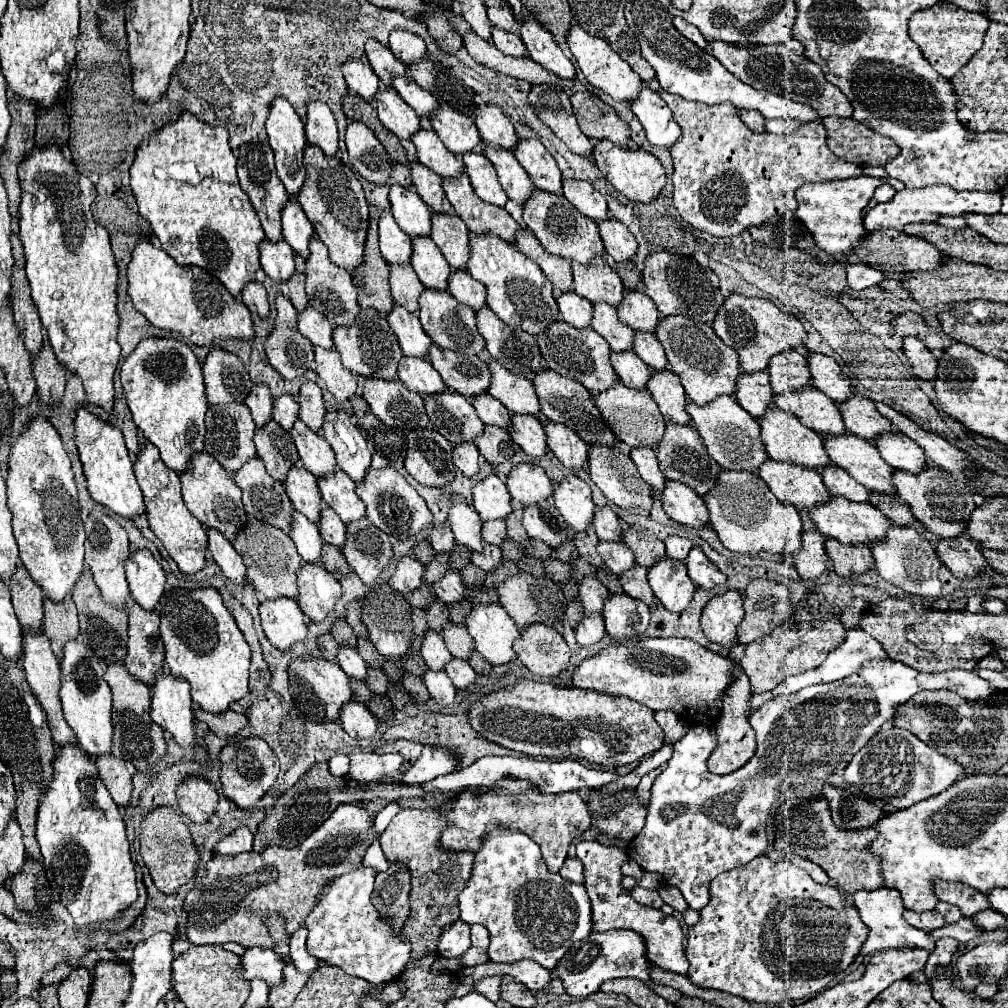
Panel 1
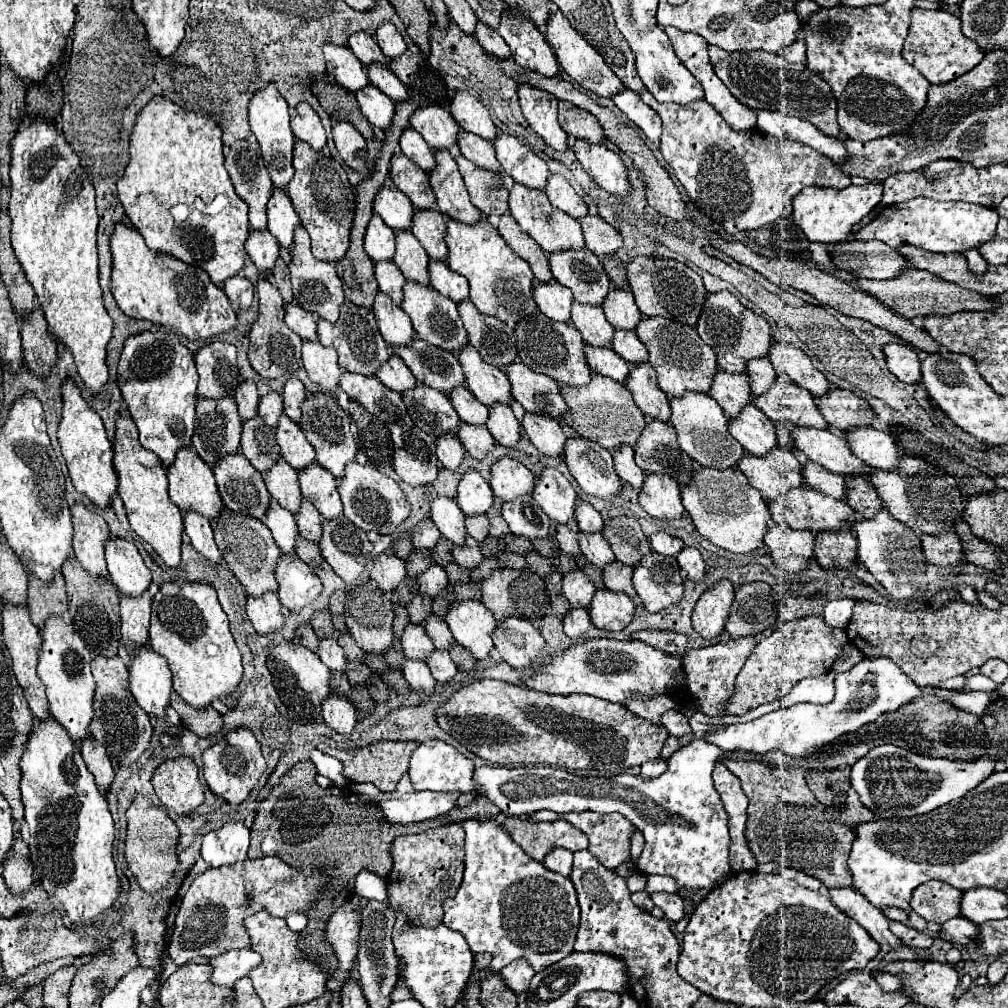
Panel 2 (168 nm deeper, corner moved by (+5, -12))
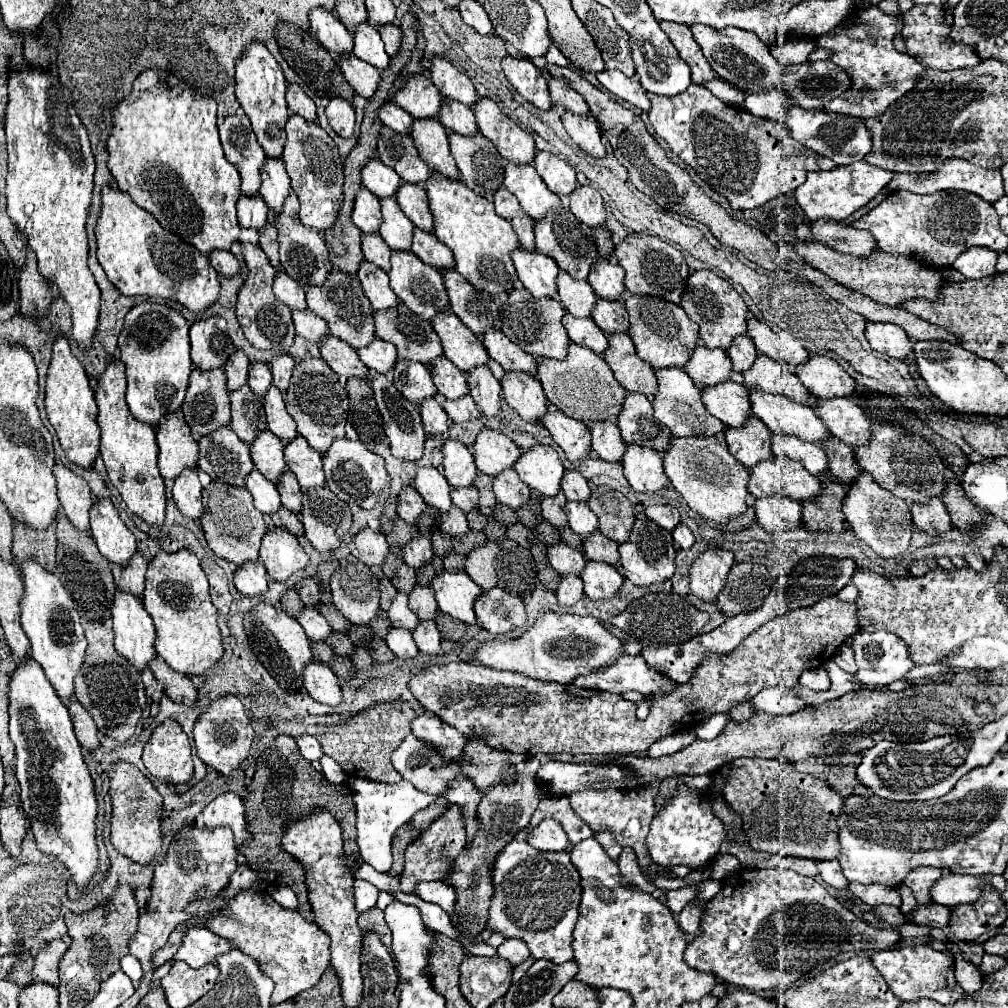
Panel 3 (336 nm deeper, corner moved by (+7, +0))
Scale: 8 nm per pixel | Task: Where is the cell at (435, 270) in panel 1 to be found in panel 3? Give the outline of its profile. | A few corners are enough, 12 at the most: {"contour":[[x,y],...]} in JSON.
{"contour":[[395,198],[381,200],[381,238],[411,252],[413,222]]}

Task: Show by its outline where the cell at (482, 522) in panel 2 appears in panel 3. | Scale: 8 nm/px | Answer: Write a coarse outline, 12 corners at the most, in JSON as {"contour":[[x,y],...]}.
{"contour":[[475,486],[455,488],[451,500],[465,514],[479,508]]}

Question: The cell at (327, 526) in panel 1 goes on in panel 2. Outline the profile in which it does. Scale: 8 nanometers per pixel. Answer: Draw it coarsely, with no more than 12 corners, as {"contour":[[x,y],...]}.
{"contour":[[301,500],[295,522],[299,534],[319,542],[319,512]]}

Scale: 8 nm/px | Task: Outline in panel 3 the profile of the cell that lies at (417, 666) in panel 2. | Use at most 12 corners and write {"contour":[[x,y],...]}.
{"contour":[[391,628],[387,646],[397,658],[413,660],[419,650],[407,630]]}

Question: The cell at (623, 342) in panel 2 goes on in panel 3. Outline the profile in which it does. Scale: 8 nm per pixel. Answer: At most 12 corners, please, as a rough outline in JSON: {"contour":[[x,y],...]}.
{"contour":[[599,298],[593,320],[605,334],[629,330],[621,302]]}

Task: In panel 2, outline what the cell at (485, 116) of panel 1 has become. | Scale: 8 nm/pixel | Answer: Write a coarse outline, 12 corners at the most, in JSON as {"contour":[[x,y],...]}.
{"contour":[[457,90],[451,114],[457,124],[485,140],[497,136],[487,108]]}

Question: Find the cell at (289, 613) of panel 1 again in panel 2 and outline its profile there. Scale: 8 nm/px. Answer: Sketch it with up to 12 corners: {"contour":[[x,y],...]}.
{"contour":[[275,592],[247,596],[245,610],[263,636],[283,626]]}

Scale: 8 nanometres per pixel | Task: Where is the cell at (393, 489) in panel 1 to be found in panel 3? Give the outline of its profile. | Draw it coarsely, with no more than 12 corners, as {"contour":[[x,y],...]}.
{"contour":[[339,438],[323,456],[327,488],[373,510],[389,486],[385,460]]}

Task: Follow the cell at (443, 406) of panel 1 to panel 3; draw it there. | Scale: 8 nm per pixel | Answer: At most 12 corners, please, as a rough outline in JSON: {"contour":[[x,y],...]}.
{"contour":[[399,358],[395,388],[417,408],[437,394],[429,368]]}

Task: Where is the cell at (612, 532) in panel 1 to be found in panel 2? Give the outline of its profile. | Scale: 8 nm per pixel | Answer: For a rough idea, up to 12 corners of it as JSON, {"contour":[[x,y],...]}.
{"contour":[[589,502],[575,504],[581,532],[599,532],[601,514]]}

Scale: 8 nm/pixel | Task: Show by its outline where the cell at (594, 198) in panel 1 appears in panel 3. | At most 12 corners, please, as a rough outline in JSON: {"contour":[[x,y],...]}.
{"contour":[[537,152],[533,166],[551,192],[569,196],[575,170],[549,152]]}

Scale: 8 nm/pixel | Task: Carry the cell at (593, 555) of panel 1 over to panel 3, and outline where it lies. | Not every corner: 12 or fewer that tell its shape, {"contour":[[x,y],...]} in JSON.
{"contour":[[565,496],[543,498],[541,514],[555,528],[567,524]]}

